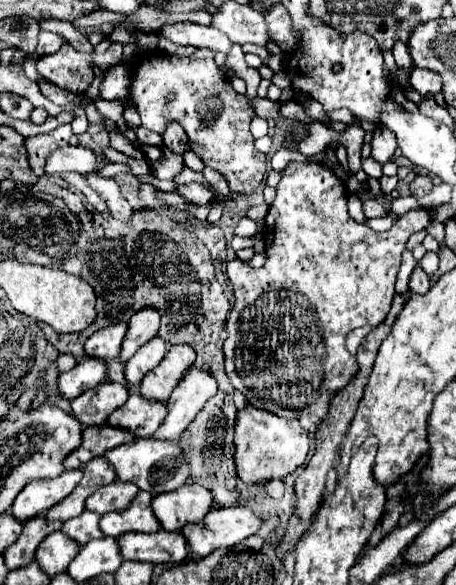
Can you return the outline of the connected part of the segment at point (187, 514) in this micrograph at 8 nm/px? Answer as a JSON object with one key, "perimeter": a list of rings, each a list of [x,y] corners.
{"perimeter":[[[185,484],[179,490],[153,498],[153,512],[165,530],[181,530],[189,522],[201,522],[211,510],[213,494],[201,484]]]}

